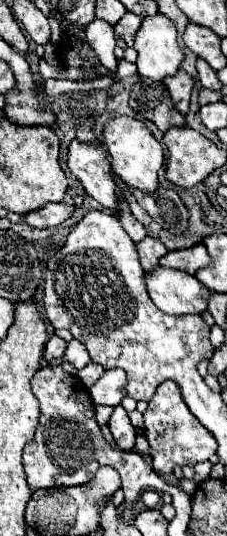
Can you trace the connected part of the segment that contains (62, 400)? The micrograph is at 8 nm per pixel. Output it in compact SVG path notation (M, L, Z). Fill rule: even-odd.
M40 367L32 377L32 393L40 401L40 419L34 439L24 447L22 465L30 489L82 485L94 479L94 473L108 465L122 477L124 503L132 507L146 491L170 491L172 487L144 461L136 451L112 447L96 423L94 403L76 375L68 375L62 367Z

